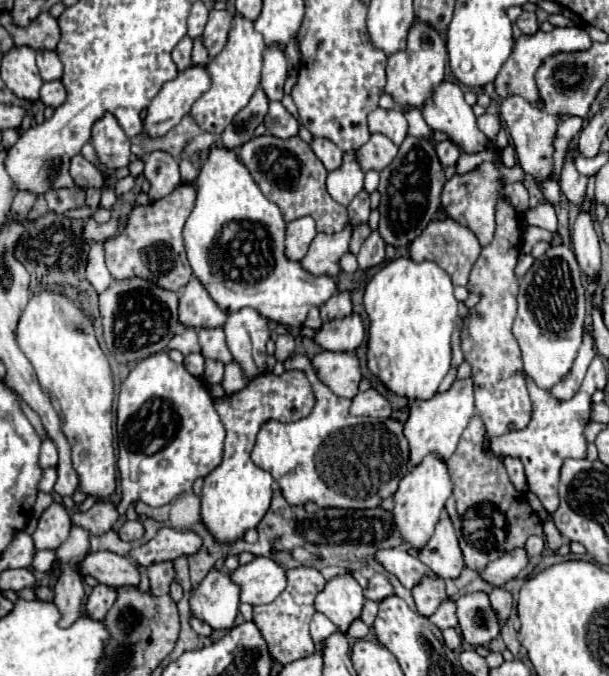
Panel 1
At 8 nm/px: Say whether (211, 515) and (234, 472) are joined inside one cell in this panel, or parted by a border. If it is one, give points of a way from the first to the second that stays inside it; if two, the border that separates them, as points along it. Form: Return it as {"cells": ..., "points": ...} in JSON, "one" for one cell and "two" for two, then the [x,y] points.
{"cells":"one","points":[[236,500]]}

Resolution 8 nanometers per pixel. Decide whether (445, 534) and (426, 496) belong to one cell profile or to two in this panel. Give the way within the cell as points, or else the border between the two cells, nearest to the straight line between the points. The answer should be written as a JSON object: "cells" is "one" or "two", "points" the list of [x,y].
{"cells":"two","points":[[416,553],[420,553],[424,546],[428,544],[435,532],[436,524],[440,521],[441,513],[444,512]]}

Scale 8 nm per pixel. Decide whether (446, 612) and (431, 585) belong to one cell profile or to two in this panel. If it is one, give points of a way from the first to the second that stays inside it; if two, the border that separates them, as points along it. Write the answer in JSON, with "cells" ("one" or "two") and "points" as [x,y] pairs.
{"cells":"two","points":[[429,617],[432,614],[436,613],[438,606],[440,606],[441,604],[441,601],[445,601],[446,598],[450,598]]}

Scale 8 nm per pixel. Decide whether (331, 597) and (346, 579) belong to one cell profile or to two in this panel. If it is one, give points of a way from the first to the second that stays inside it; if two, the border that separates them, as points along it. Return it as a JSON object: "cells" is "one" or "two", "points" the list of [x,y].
{"cells":"one","points":[[335,587]]}

